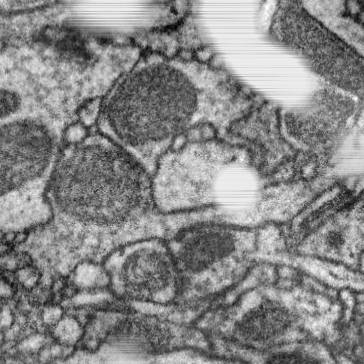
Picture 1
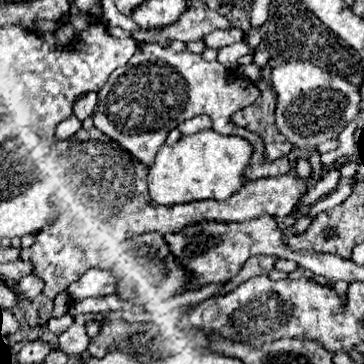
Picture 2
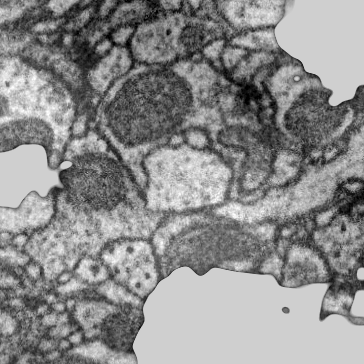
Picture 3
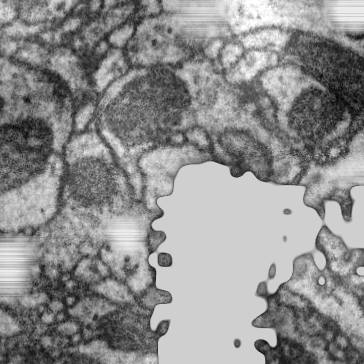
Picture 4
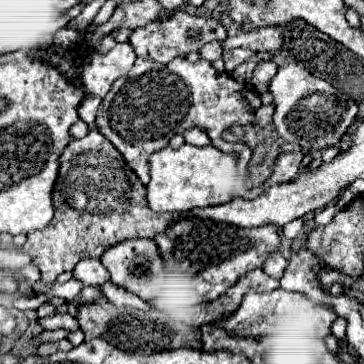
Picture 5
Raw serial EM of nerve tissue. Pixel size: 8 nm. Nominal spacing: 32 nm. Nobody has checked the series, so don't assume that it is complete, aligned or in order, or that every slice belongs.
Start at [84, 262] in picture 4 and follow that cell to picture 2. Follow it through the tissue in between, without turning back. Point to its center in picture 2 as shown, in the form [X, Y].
[93, 283]

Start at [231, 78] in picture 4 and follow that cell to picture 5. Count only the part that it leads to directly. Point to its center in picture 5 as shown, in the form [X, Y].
[244, 73]

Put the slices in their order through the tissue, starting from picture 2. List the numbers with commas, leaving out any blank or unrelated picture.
2, 1, 5, 3, 4

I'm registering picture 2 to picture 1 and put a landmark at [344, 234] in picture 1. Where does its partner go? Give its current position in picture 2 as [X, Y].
[338, 227]

